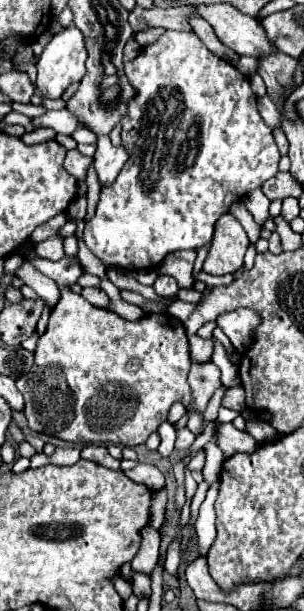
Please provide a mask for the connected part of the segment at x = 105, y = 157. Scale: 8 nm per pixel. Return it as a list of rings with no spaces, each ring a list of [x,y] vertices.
[[[98,136],[98,150],[94,154],[94,168],[98,172],[100,184],[112,184],[118,176],[118,172],[122,170],[128,154],[122,146],[112,146],[108,136]]]

